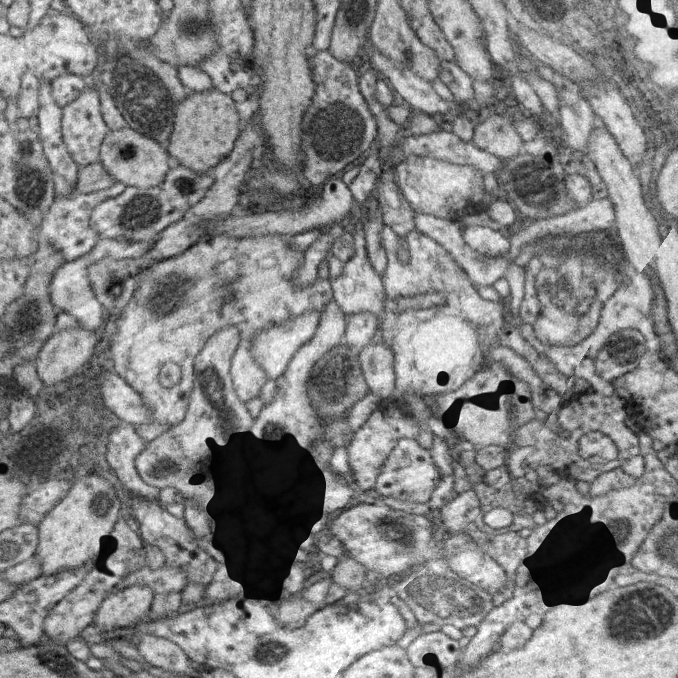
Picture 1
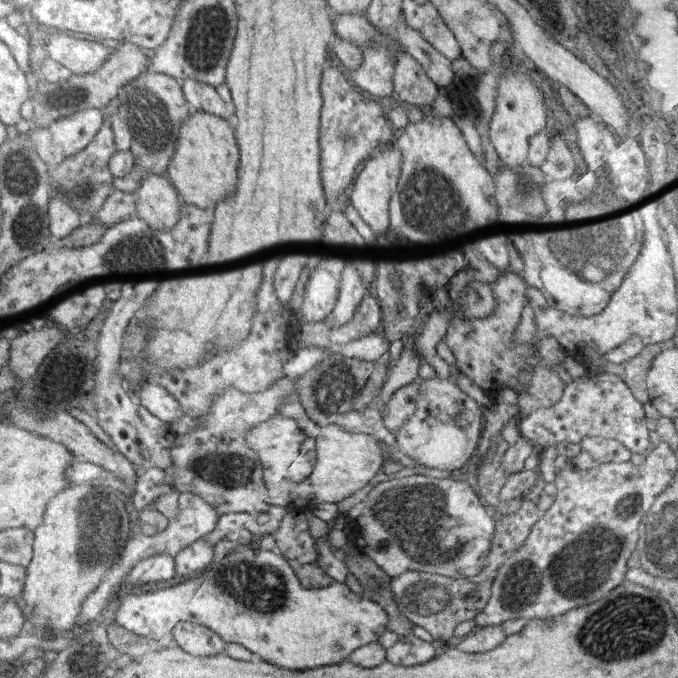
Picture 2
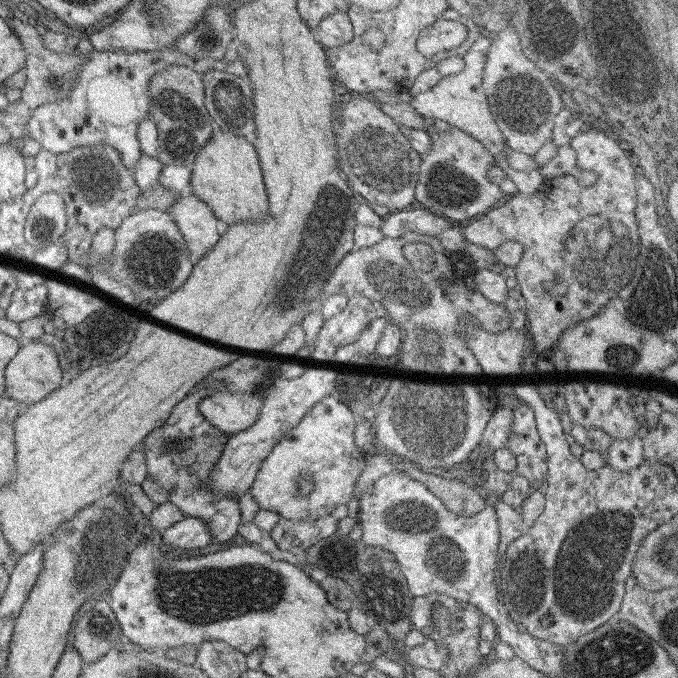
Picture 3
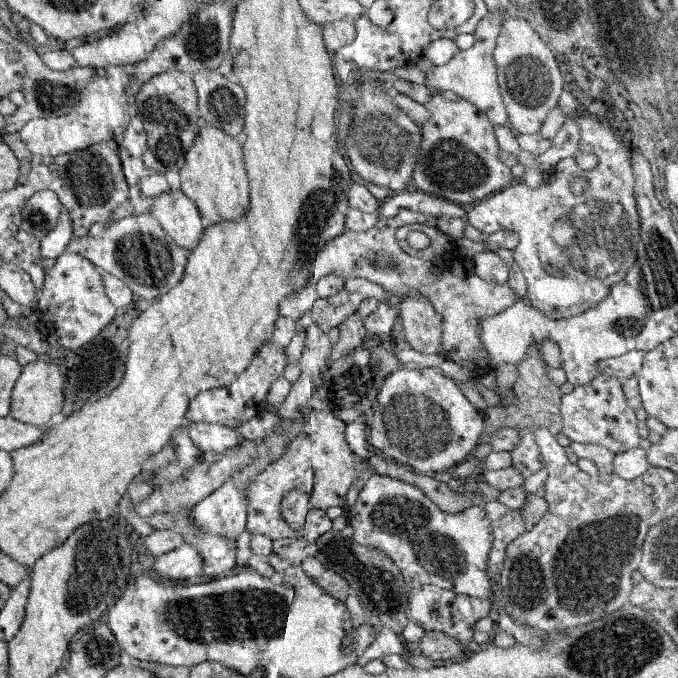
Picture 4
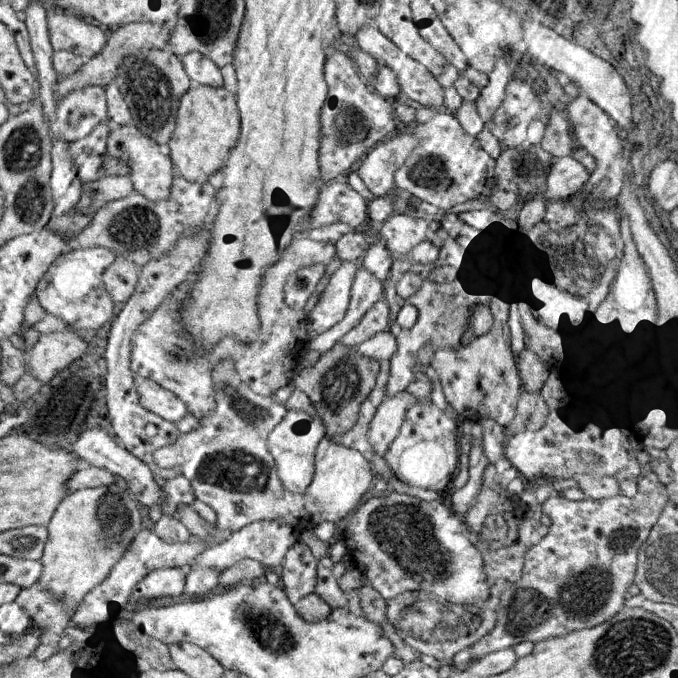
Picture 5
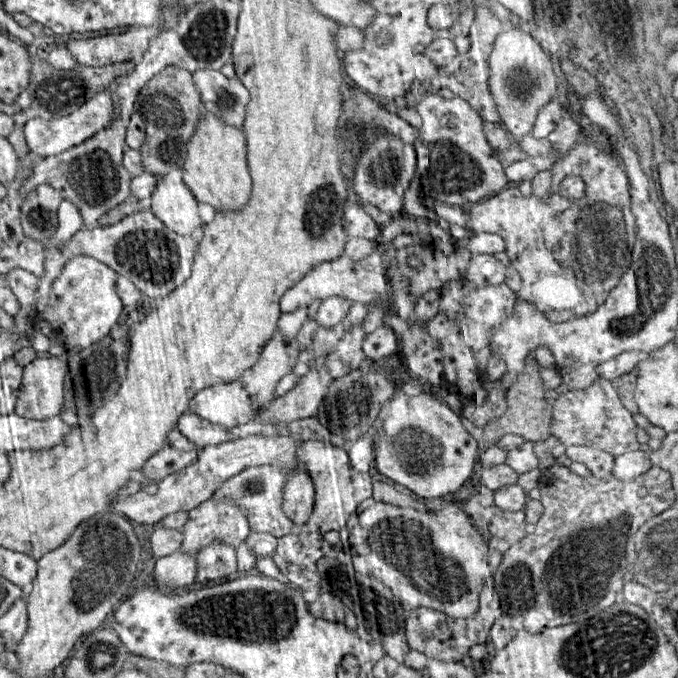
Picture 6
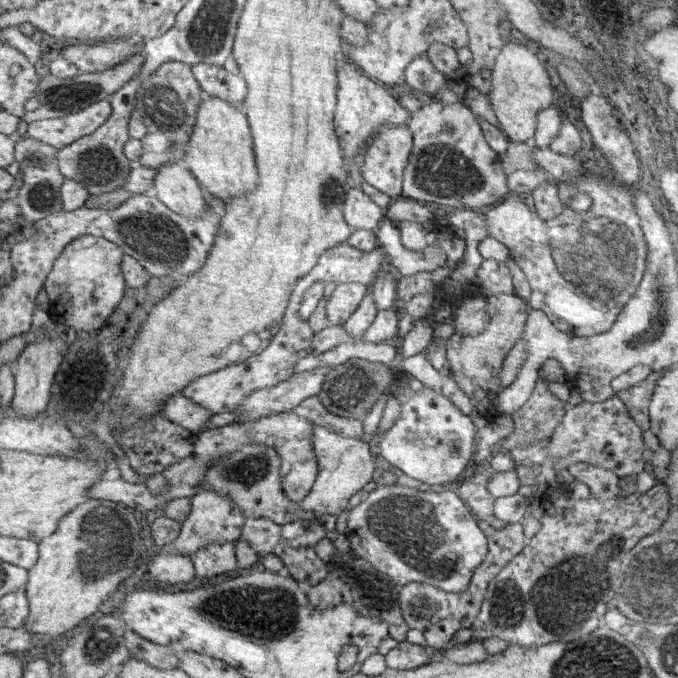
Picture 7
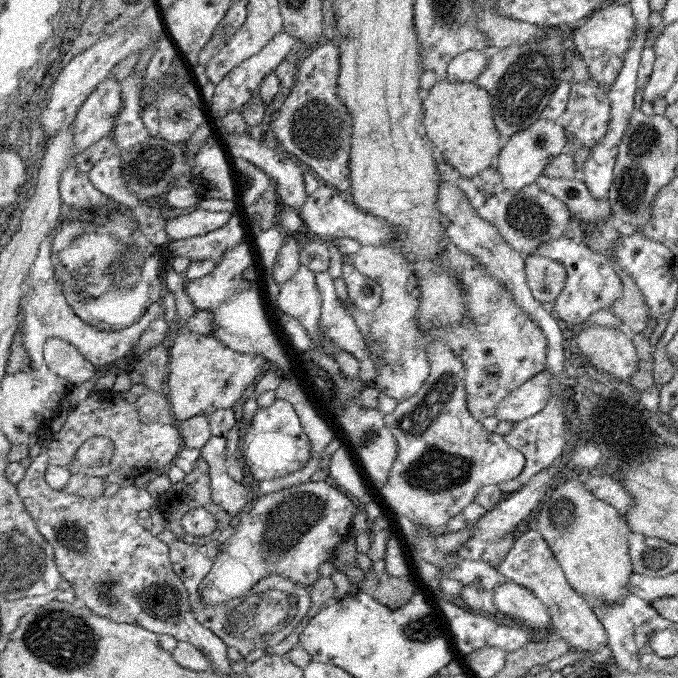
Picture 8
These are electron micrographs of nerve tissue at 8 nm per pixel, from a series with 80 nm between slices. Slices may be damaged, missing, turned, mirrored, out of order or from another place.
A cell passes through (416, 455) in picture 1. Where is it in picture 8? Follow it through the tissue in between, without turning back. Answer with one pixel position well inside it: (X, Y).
(274, 445)

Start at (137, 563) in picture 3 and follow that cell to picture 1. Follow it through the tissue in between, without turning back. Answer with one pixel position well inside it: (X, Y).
(305, 664)

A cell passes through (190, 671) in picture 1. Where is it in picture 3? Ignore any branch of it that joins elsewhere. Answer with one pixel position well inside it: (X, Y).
(220, 661)

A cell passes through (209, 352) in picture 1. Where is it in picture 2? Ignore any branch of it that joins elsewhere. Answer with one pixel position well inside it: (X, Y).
(212, 462)

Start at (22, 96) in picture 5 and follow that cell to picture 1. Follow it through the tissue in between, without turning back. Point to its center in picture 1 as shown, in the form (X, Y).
(59, 45)

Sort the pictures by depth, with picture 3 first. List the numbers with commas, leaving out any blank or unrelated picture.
3, 4, 6, 7, 2, 5, 8, 1

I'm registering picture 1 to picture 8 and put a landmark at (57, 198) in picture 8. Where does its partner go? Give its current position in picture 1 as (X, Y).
(619, 212)

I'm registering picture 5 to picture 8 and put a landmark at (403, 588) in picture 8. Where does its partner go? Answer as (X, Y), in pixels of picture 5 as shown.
(297, 605)

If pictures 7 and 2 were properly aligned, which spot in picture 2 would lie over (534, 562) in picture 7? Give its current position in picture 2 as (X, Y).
(549, 534)

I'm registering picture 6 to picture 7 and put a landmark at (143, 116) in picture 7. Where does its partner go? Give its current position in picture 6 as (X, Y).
(138, 119)

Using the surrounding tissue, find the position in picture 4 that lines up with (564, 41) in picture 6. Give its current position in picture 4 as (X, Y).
(568, 40)

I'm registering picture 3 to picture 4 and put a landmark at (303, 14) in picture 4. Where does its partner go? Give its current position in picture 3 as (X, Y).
(301, 12)

